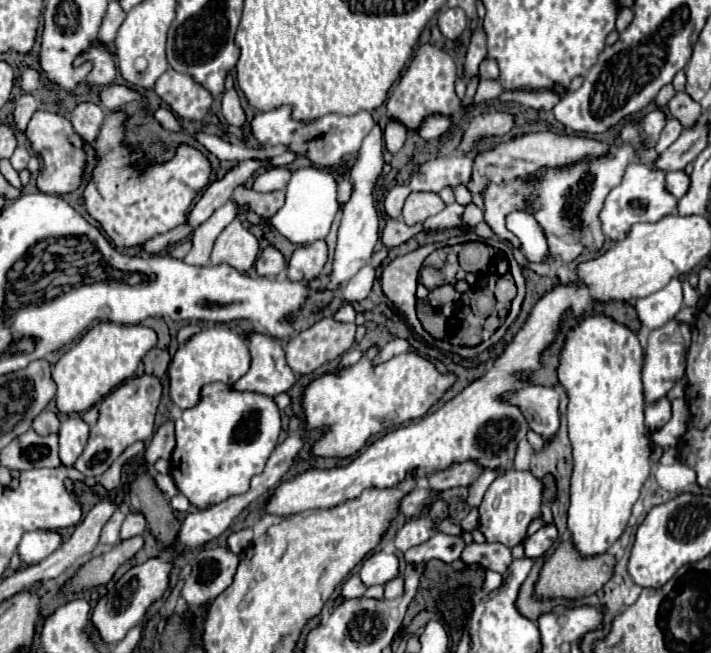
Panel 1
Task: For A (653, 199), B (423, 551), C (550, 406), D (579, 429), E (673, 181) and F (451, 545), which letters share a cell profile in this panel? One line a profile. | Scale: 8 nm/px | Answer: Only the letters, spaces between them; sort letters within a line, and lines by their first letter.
A
B F
C
D
E

